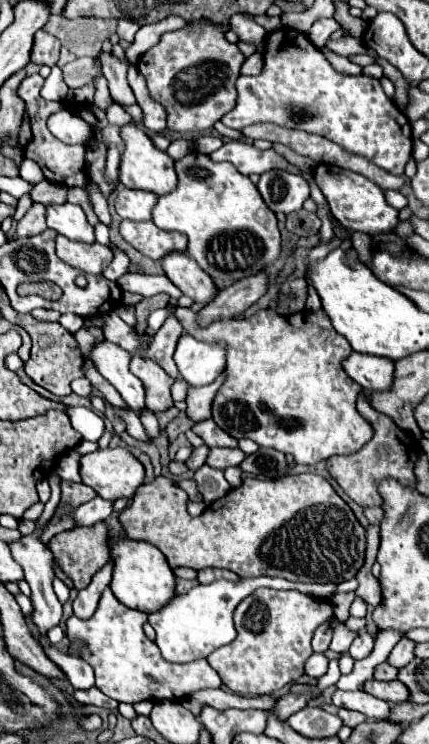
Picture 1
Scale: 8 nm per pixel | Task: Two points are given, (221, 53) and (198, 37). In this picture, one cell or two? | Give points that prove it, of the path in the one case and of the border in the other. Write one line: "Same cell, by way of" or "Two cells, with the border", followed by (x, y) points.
Same cell, by way of (205, 53)

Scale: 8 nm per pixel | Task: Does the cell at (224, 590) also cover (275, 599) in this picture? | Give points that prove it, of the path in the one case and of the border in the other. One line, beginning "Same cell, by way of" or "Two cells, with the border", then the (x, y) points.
Two cells, with the border (237, 633), (234, 623), (235, 608), (237, 608), (243, 598), (247, 598), (257, 588), (269, 587), (275, 590), (297, 589), (309, 596), (315, 597)

